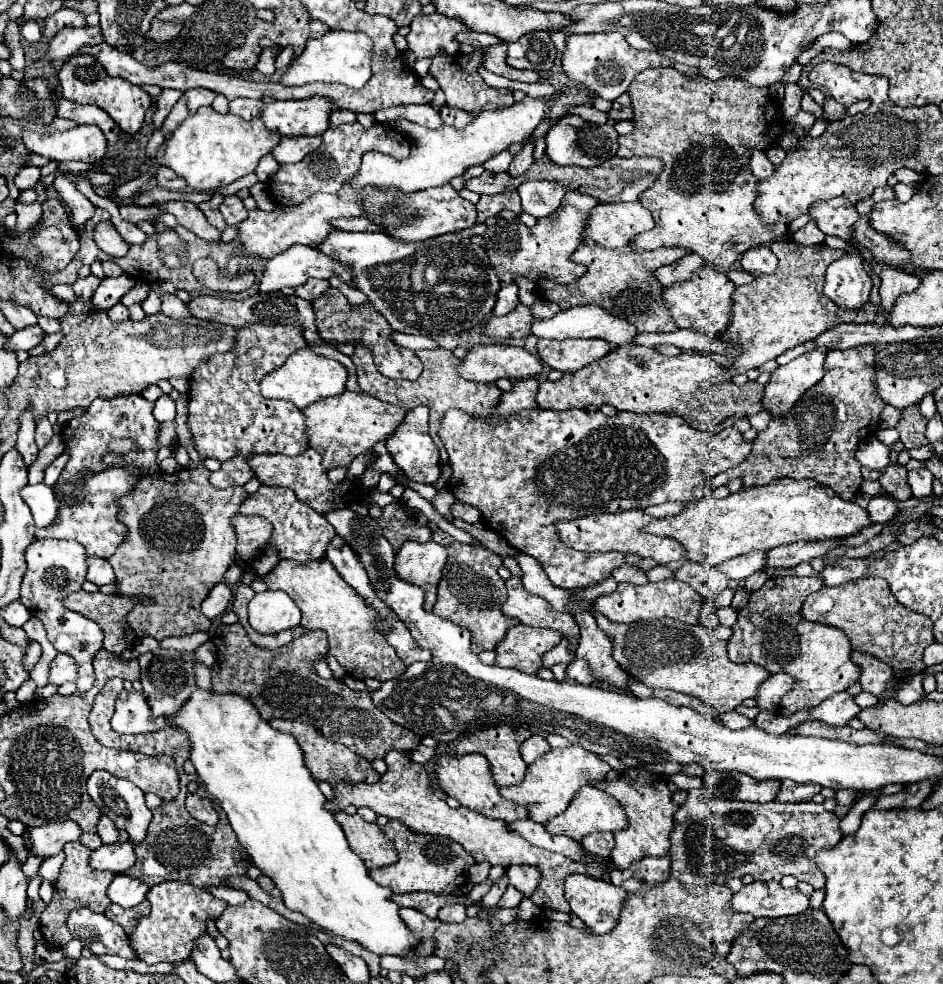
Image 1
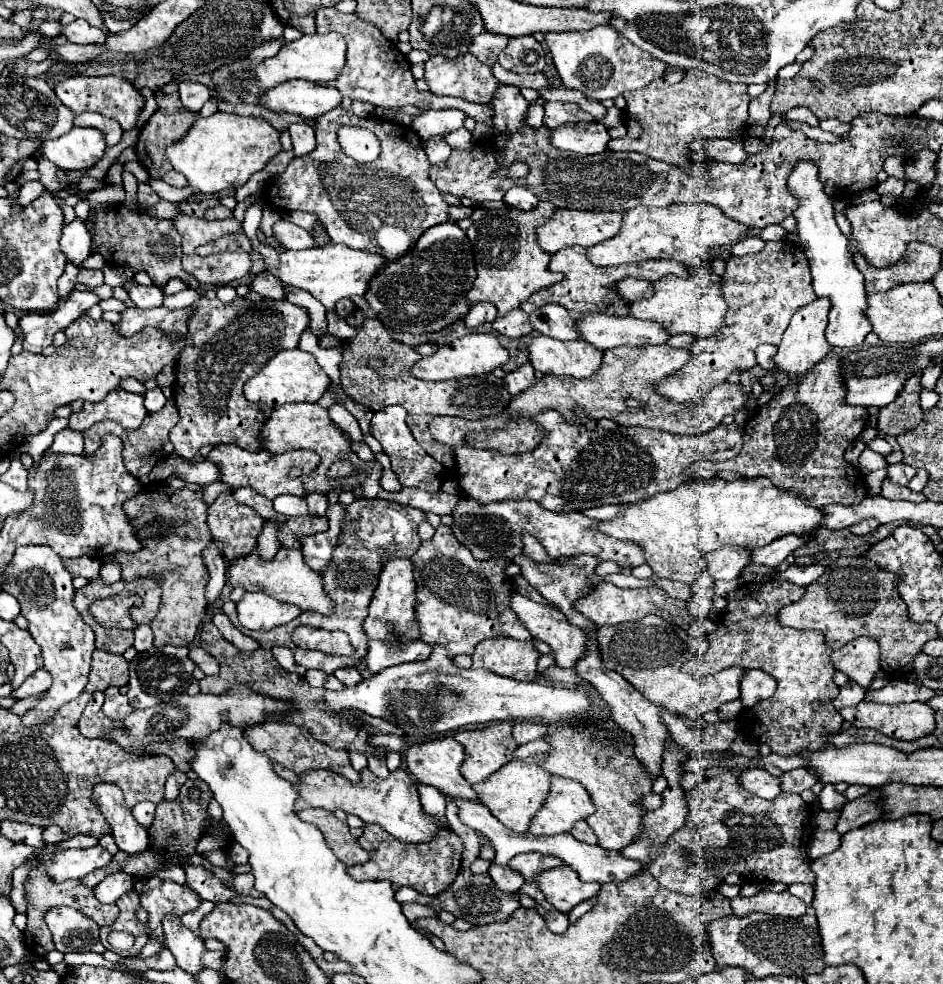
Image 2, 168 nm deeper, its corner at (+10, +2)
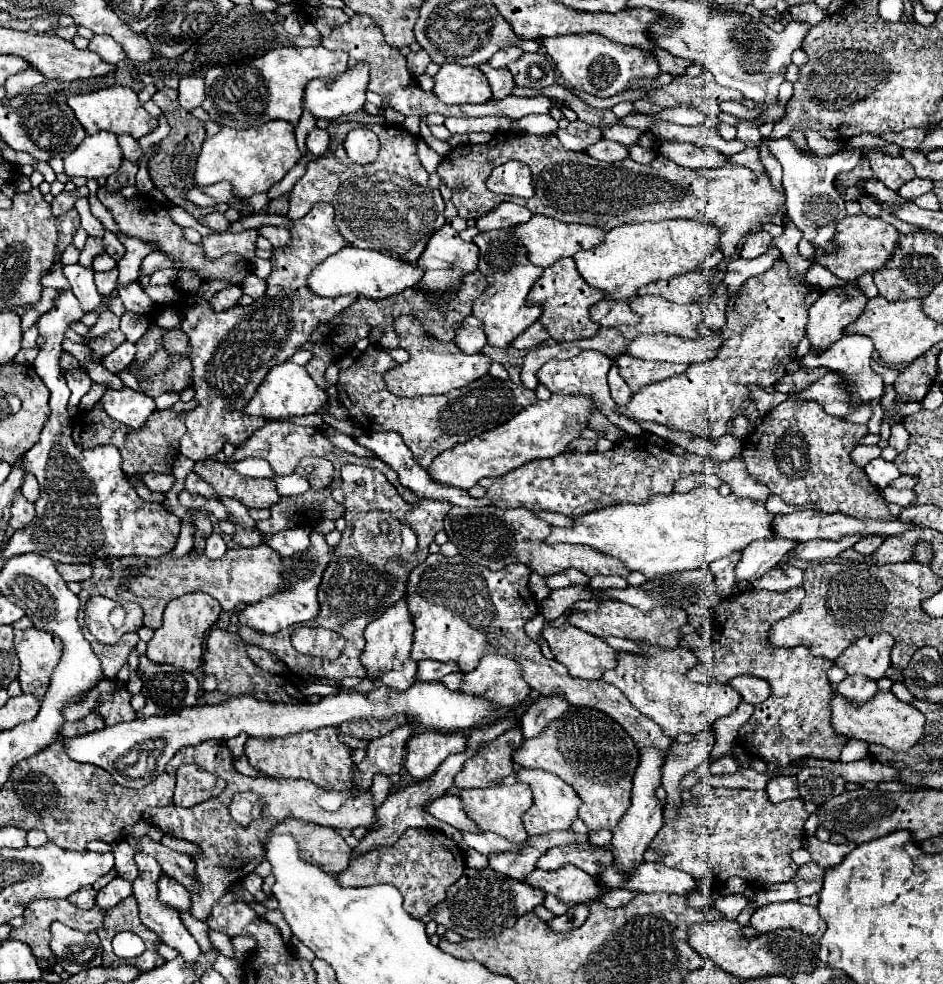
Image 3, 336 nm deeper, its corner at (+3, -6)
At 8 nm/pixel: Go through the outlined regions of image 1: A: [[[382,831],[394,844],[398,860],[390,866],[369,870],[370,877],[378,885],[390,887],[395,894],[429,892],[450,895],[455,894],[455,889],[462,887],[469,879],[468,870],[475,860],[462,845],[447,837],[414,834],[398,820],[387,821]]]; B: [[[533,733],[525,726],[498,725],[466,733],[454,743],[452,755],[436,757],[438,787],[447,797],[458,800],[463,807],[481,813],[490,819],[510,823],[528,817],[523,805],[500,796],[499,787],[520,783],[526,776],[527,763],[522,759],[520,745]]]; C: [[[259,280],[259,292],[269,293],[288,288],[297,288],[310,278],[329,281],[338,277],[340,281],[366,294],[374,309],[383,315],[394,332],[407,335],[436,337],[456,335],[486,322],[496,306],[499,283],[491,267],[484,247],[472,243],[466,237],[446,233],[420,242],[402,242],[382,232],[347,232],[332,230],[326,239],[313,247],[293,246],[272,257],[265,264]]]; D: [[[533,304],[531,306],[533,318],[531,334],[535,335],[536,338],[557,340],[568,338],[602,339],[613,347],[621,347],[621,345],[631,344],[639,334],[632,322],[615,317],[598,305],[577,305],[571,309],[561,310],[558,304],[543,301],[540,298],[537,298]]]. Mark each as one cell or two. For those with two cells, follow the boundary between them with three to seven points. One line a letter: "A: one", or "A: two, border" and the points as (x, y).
A: one
B: two, border (453, 753), (457, 755), (467, 752), (481, 754), (487, 760), (493, 782), (498, 787)
C: two, border (313, 245), (324, 254), (347, 265), (353, 273), (353, 280), (357, 287)
D: two, border (560, 309), (549, 318), (533, 320)

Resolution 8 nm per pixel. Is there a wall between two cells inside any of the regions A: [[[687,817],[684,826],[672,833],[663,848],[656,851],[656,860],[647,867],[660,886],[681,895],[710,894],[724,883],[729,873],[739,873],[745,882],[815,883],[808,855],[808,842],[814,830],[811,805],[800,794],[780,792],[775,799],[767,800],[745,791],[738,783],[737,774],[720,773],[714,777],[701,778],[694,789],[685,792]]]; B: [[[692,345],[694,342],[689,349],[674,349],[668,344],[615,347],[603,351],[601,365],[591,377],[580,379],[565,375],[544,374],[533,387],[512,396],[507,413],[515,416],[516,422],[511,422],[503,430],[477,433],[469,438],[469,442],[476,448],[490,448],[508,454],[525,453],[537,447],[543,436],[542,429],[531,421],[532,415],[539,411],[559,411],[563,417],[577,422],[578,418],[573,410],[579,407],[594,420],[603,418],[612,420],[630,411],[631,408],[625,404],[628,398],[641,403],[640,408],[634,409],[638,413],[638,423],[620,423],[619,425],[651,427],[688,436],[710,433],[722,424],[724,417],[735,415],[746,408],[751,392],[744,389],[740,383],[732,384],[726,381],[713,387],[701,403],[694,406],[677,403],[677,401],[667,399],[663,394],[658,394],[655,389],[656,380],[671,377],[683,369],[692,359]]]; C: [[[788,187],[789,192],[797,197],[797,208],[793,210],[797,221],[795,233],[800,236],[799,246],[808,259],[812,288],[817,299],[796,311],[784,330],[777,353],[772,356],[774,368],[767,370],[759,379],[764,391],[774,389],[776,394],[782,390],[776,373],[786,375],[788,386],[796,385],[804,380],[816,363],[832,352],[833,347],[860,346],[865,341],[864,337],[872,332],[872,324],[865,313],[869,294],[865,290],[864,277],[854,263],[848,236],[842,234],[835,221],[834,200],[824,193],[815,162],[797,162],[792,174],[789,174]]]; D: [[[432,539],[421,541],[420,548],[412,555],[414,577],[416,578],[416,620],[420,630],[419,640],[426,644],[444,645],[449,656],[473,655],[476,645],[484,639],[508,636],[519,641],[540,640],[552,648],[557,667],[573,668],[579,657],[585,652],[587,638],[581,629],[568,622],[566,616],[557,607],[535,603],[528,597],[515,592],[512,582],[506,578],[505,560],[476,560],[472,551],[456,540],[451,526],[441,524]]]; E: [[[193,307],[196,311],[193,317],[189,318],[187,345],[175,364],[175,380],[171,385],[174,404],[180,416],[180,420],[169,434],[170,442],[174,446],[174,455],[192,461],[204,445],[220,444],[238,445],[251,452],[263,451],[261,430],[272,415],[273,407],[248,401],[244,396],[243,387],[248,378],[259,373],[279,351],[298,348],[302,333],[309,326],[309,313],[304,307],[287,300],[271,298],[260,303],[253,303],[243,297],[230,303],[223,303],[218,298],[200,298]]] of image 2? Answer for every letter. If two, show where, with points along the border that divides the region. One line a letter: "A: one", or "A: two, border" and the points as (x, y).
A: one
B: one
C: two, border (817, 298), (825, 297), (829, 300), (830, 307), (824, 335), (825, 339), (833, 346)
D: two, border (514, 592), (509, 596), (510, 608), (533, 638)
E: one

